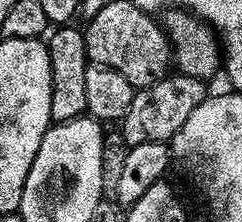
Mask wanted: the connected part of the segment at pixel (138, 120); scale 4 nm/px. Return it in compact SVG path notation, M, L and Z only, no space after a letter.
M167 74L160 82L147 88L139 88L128 106L128 114L120 121L120 131L126 145L140 142L160 142L165 144L173 140L174 135L182 129L188 114L208 95L207 81L181 74Z

